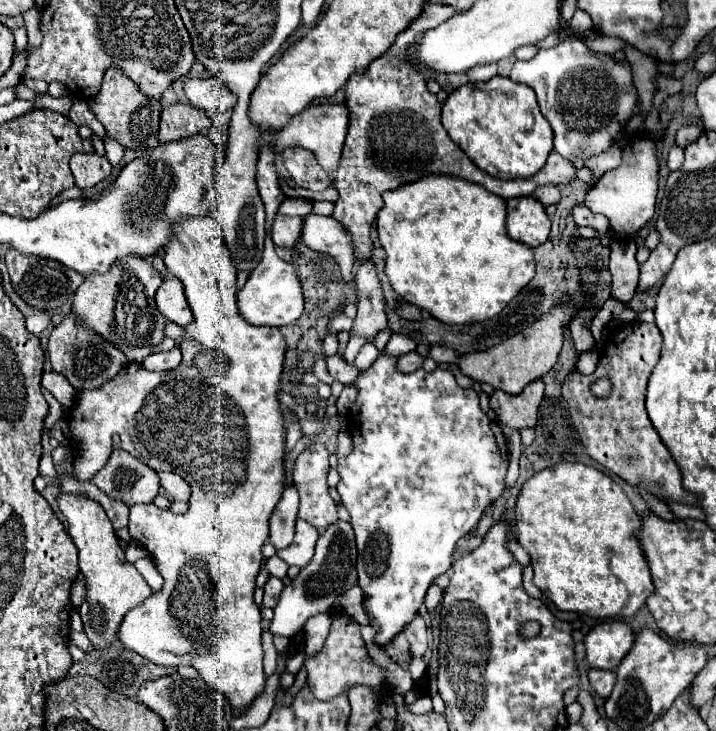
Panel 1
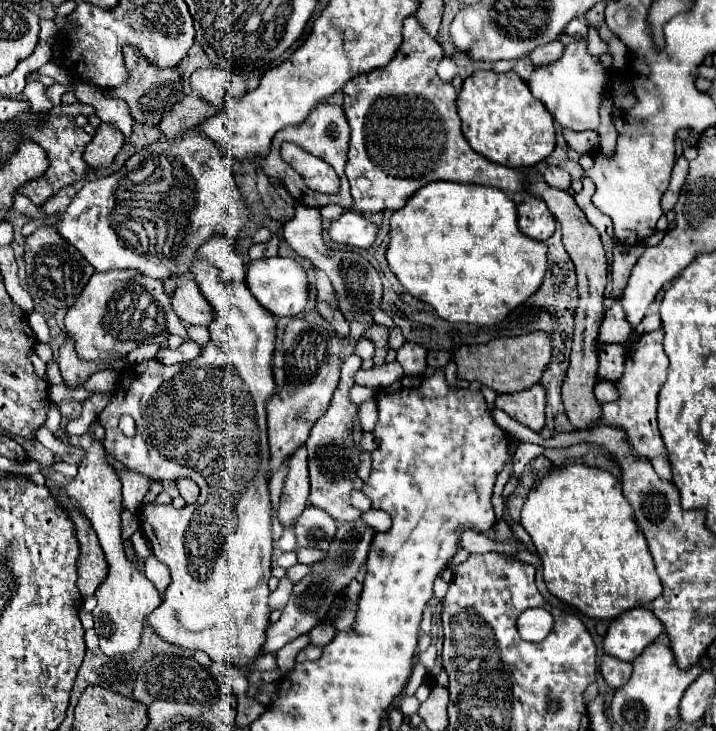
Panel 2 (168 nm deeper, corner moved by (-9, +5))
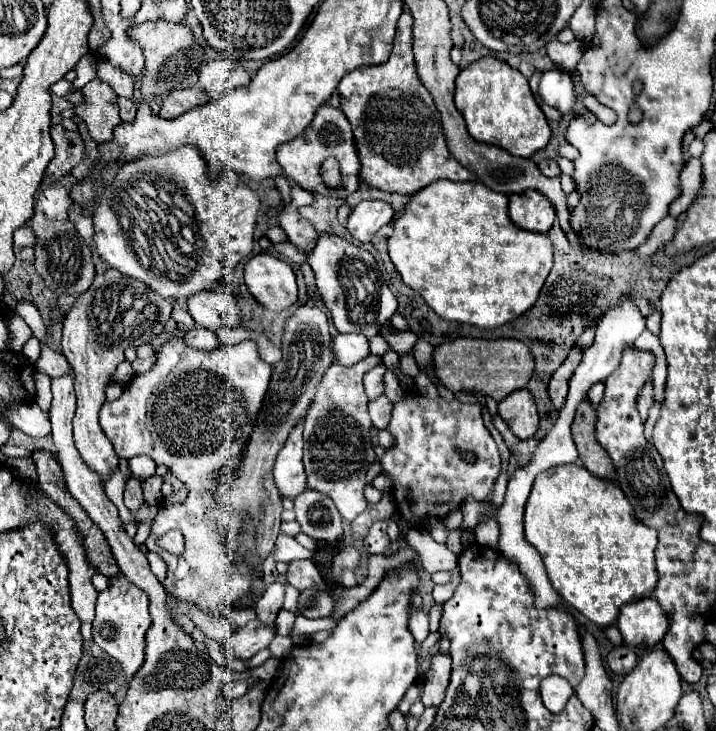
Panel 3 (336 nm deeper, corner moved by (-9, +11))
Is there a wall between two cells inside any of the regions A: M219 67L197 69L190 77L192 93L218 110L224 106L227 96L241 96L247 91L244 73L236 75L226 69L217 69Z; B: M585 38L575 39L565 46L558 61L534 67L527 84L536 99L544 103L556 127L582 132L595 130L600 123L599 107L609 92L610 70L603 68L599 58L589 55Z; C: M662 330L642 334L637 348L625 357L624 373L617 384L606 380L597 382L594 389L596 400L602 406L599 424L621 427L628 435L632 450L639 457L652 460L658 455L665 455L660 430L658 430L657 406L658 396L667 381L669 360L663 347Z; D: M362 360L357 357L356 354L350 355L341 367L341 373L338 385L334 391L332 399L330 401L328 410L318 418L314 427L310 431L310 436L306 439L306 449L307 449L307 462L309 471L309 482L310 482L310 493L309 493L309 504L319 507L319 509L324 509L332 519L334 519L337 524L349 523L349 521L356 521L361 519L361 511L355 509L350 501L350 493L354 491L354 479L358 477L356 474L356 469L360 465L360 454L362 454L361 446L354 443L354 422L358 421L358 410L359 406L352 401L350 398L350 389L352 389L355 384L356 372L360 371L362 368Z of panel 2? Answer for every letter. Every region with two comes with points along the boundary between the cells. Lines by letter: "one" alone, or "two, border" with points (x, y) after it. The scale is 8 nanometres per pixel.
A: one
B: one
C: two, border (615, 384), (618, 397), (612, 401), (600, 403)
D: one

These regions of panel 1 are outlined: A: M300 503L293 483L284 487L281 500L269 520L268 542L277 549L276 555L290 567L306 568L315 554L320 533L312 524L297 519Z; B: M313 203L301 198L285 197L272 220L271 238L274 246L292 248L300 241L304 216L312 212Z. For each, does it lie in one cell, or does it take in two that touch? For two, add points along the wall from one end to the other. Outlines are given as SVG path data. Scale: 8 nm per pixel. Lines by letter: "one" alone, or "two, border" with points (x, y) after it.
A: two, border (298, 519), (295, 522), (293, 538), (290, 544), (277, 550)
B: two, border (278, 212), (297, 215), (301, 219)

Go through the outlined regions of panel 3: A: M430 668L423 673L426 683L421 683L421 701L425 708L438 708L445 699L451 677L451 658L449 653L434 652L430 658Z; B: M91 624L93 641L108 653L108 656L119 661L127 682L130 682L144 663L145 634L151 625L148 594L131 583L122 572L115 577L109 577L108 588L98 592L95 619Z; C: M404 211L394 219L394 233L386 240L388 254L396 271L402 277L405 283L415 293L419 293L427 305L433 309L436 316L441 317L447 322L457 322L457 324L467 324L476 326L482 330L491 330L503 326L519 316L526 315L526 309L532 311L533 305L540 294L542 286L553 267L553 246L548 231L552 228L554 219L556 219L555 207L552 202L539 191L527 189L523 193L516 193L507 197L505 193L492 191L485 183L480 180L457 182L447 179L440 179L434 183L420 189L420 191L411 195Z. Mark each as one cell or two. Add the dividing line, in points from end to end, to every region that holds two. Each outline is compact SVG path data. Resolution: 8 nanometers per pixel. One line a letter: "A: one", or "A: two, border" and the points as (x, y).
A: one
B: one
C: two, border (508, 197), (508, 215), (517, 226), (529, 231), (546, 234)

